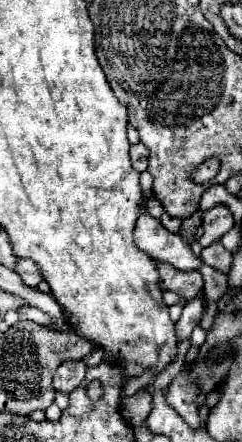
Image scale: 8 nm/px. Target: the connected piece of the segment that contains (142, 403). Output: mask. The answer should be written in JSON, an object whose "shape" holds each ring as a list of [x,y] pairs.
{"shape":[[[141,388],[134,396],[122,398],[120,414],[130,426],[139,426],[148,418],[152,410],[152,400],[152,393],[147,388]]]}

